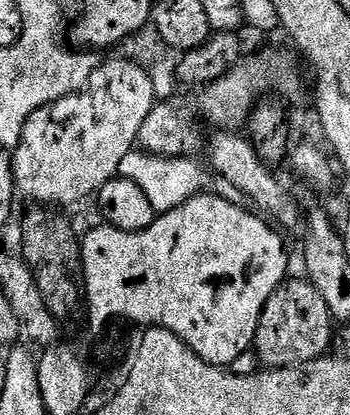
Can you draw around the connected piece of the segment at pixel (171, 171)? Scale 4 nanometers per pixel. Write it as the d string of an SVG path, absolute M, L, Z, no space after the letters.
M134 150L129 153L118 165L118 177L124 181L131 181L149 199L157 214L167 213L173 208L180 207L199 193L208 193L221 196L222 199L240 205L244 201L243 193L234 188L229 180L214 174L206 167L201 168L191 158L163 158L148 154L143 150Z

